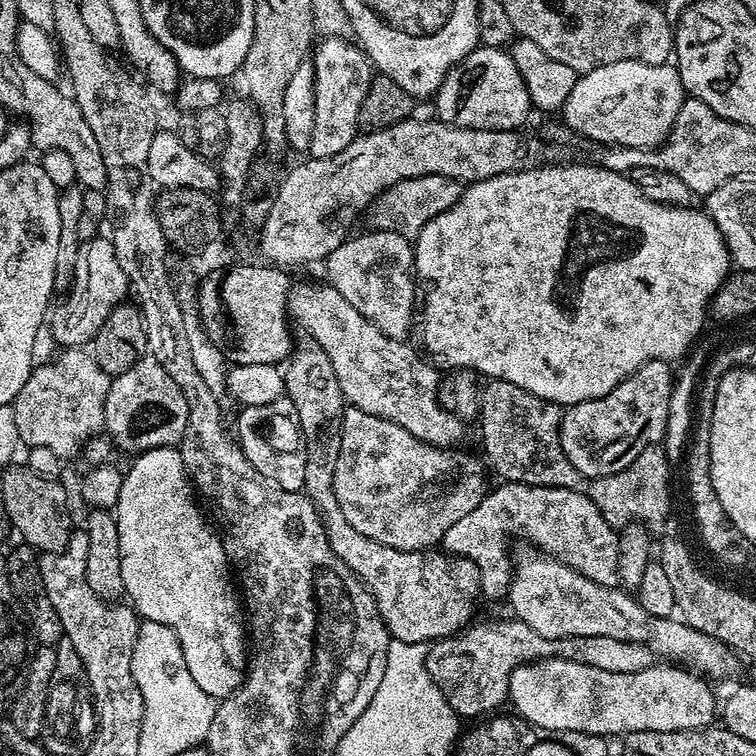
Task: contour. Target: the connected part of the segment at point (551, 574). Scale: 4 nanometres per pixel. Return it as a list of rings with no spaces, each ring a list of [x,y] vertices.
[[[523,547],[514,552],[514,571],[506,600],[516,611],[513,612],[515,619],[526,622],[530,630],[538,630],[538,634],[546,638],[575,638],[590,634],[602,634],[602,638],[622,638],[645,644],[657,657],[665,656],[668,659],[665,661],[691,666],[705,677],[727,674],[734,656],[721,640],[690,630],[690,626],[679,618],[646,614],[635,595],[619,587],[604,588],[539,548]]]

